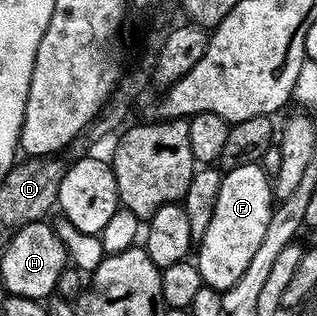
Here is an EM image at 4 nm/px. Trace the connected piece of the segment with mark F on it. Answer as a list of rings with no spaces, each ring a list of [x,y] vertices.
[[[251,164],[227,169],[221,175],[214,218],[210,218],[210,226],[194,256],[196,268],[209,288],[225,290],[234,286],[253,261],[258,246],[262,246],[274,209],[274,184],[262,169],[260,164]]]

